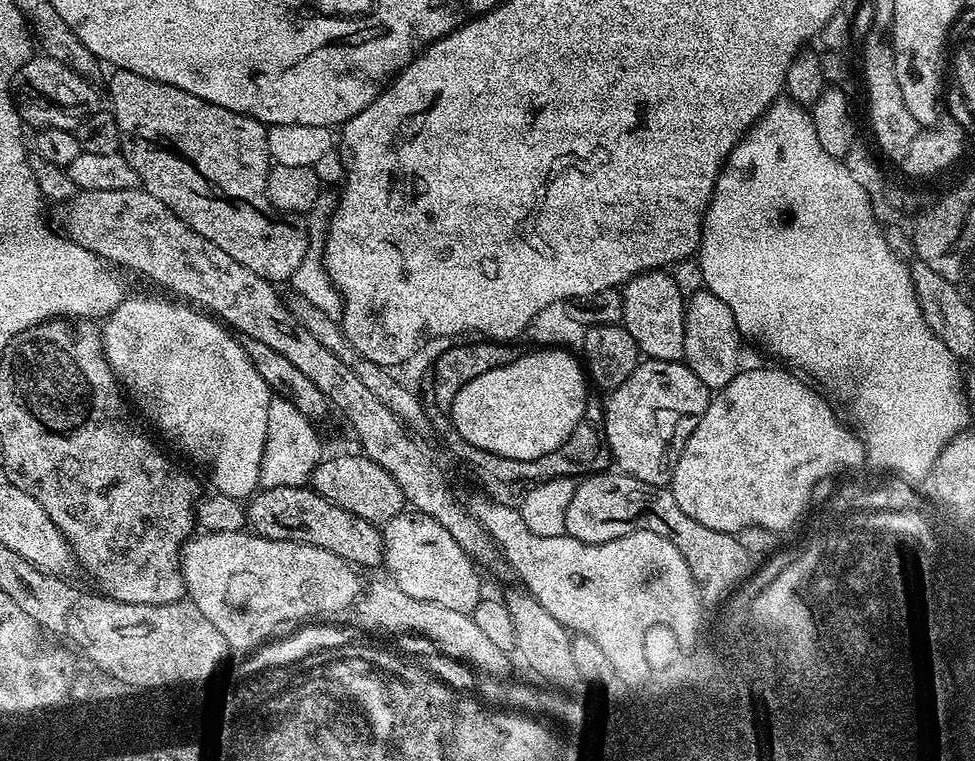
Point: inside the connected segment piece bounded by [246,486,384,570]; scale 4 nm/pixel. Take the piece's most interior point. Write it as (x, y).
(302, 514)

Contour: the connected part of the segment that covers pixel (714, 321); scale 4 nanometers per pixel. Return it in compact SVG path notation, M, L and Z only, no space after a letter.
M701 290L687 297L684 309L686 322L686 338L684 339L683 363L688 365L694 374L709 390L719 390L726 387L741 371L740 340L742 334L734 322L734 314L718 294Z

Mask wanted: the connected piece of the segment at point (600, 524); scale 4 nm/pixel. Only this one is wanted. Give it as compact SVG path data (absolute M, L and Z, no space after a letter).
M619 470L597 472L579 481L574 498L564 519L564 532L587 544L601 544L617 540L636 532L636 526L654 528L654 516L638 516L638 498L656 498L656 492L648 490L648 484L633 476L625 476Z

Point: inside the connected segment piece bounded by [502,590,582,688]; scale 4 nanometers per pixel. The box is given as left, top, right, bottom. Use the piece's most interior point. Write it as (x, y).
(546, 644)

